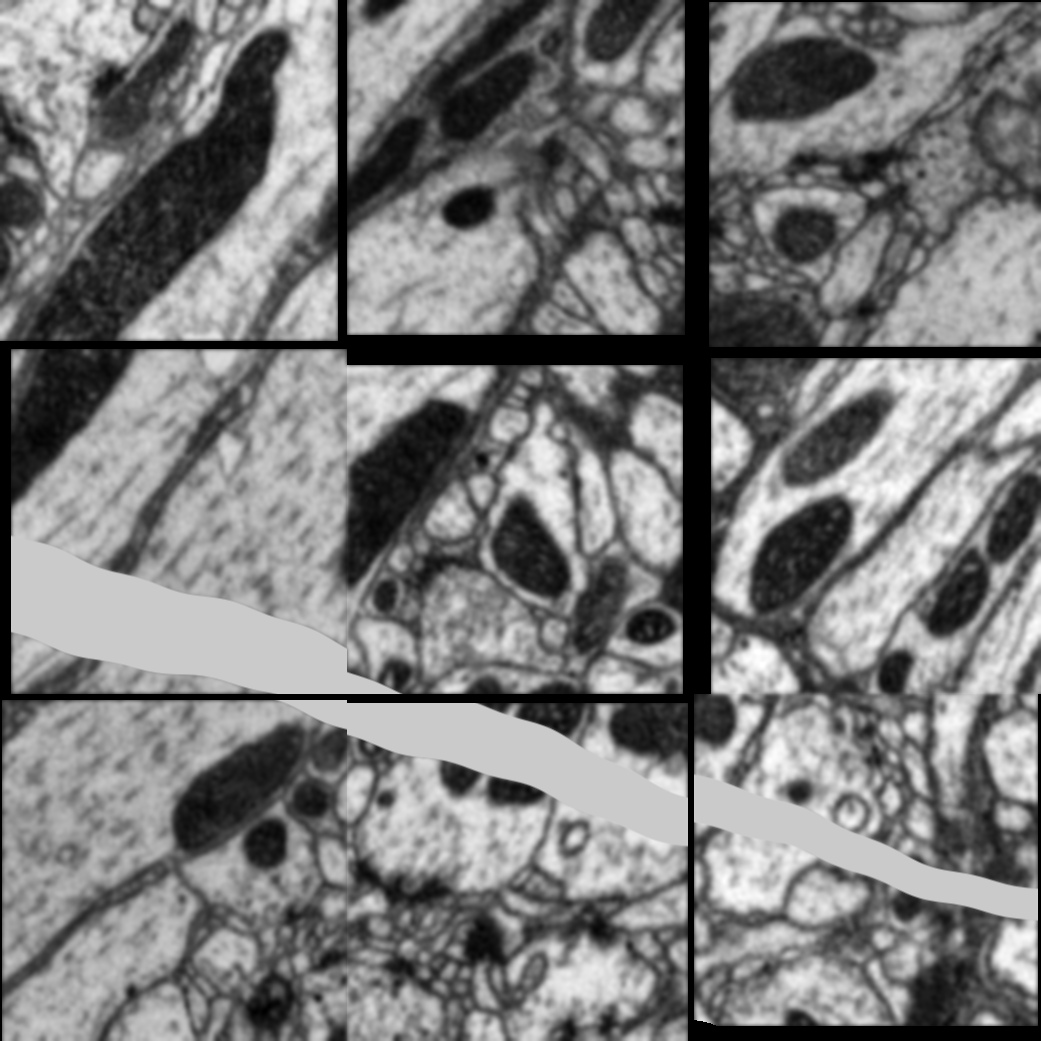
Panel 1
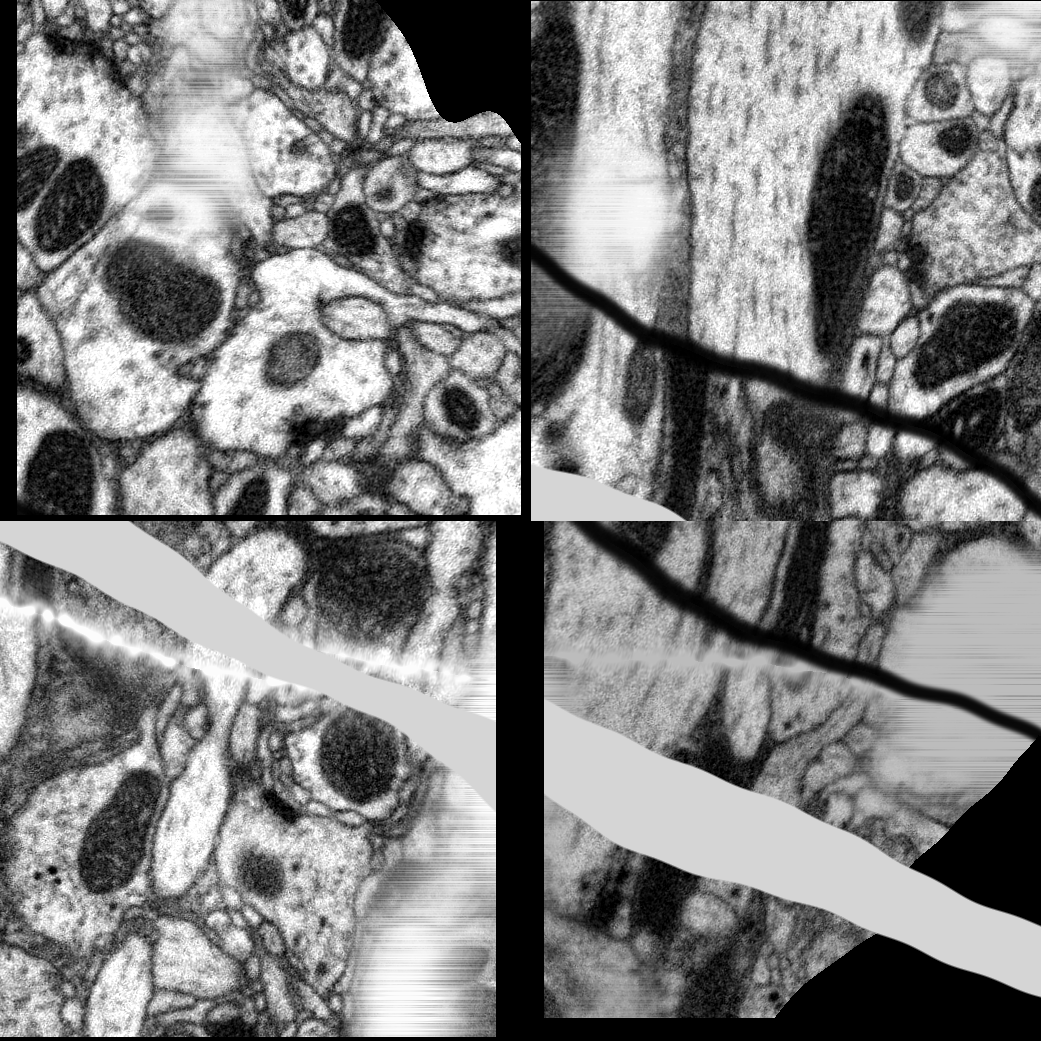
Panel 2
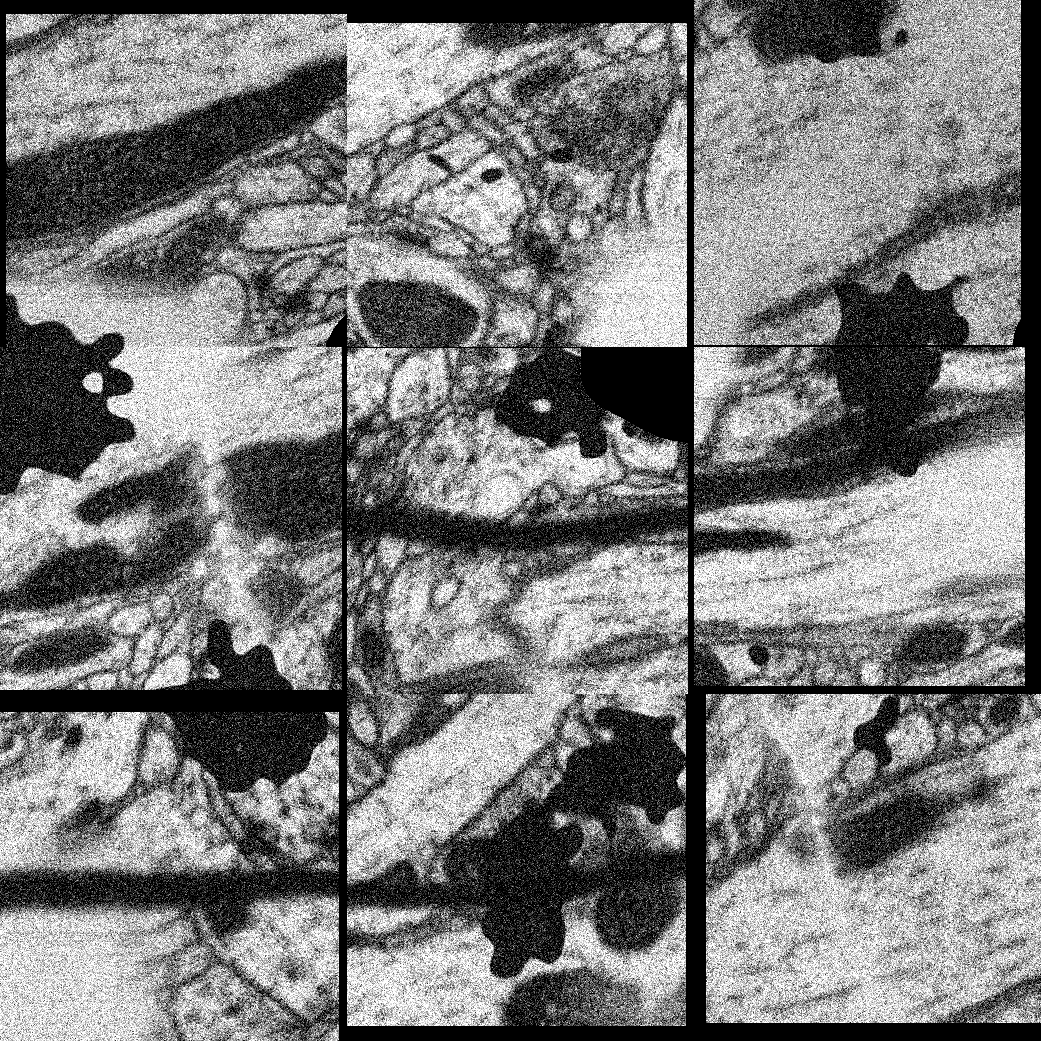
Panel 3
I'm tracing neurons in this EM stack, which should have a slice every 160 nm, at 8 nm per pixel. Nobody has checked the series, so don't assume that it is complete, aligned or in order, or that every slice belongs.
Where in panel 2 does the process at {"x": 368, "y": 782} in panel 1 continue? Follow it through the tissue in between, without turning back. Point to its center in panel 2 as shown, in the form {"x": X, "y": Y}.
{"x": 988, "y": 82}

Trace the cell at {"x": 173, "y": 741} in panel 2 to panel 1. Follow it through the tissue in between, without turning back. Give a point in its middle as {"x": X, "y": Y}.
{"x": 633, "y": 117}

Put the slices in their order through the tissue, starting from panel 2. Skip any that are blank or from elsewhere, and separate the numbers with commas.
2, 1, 3

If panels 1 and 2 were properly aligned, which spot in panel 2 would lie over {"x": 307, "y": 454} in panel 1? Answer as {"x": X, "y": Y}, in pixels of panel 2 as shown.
{"x": 767, "y": 201}

